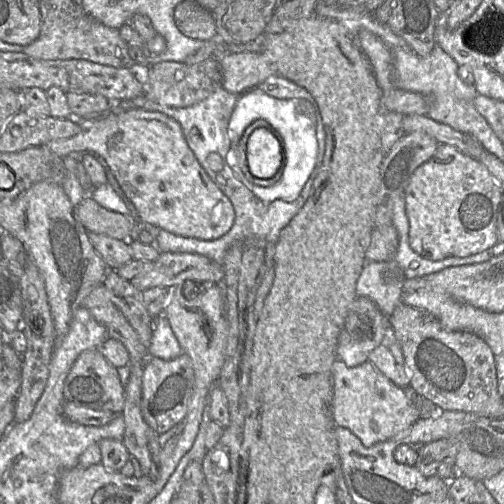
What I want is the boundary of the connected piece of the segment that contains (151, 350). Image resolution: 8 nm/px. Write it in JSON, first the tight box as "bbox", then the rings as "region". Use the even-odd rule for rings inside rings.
{"bbox":[147,315,183,361],"region":[[[165,315],[153,320],[152,338],[147,351],[150,357],[165,361],[173,360],[183,353]]]}

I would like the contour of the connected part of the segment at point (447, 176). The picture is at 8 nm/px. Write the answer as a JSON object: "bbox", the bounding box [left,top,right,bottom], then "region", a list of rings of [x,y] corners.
{"bbox":[404,144,502,261],"region":[[[439,144],[433,156],[415,169],[404,190],[411,249],[425,259],[438,261],[491,248],[498,242],[497,217],[502,192],[479,160],[451,145]]]}

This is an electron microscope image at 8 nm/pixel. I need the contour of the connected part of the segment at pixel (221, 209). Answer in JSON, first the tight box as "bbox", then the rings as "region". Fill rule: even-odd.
{"bbox":[46,108,235,240],"region":[[[132,108],[111,112],[90,123],[80,122],[82,131],[70,138],[49,142],[46,147],[64,158],[71,152],[92,153],[102,158],[126,197],[134,205],[139,220],[172,234],[199,240],[216,240],[233,226],[235,211],[231,201],[211,180],[188,146],[180,124],[158,111]]]}

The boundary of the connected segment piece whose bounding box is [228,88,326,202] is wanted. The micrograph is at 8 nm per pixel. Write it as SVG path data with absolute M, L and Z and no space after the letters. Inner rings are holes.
M259 88L249 90L239 96L239 100L232 112L228 134L230 138L229 163L240 179L238 185L249 188L259 199L272 202L283 200L285 202L294 201L301 193L304 185L314 170L317 158L318 142L316 137L316 122L318 127L318 139L320 145L319 163L325 153L326 133L318 109L309 108L297 99L278 99L272 97ZM258 128L275 129L283 139L283 170L280 179L273 185L264 187L252 184L254 176L251 174L247 156L246 145L249 136Z

